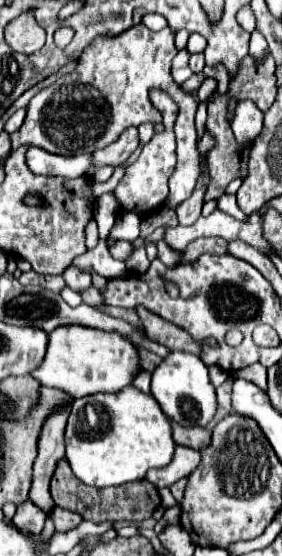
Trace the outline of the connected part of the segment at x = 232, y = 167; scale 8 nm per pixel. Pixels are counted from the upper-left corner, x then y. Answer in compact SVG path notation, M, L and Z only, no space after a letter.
M226 94L208 104L208 134L214 136L214 148L208 152L210 184L206 190L206 202L216 200L224 194L226 186L234 178L246 176L246 162L250 154L250 144L238 144L226 122Z

